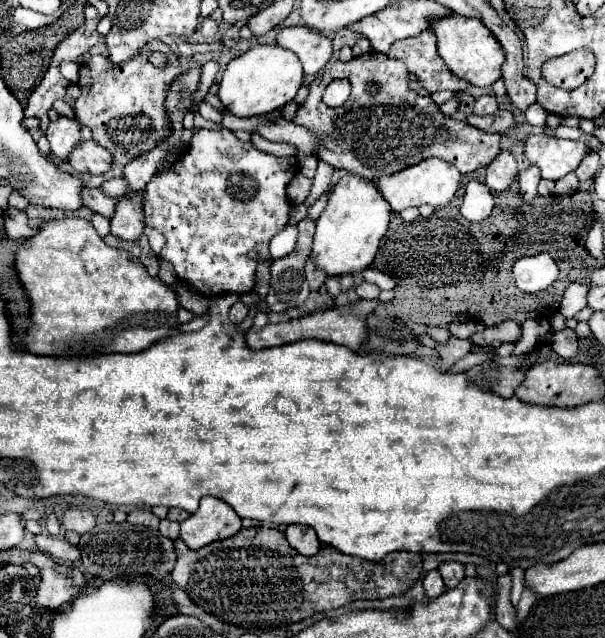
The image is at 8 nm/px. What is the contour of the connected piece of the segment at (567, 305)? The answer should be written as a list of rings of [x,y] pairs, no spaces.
[[[570,284],[564,290],[564,298],[560,304],[560,314],[564,318],[574,318],[582,308],[586,308],[586,296],[588,296],[588,286],[582,284]]]

